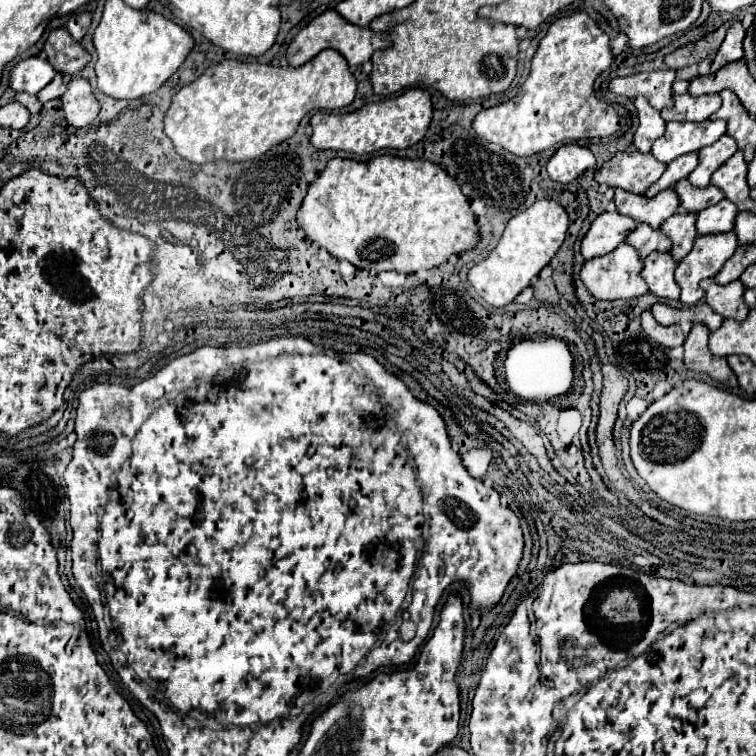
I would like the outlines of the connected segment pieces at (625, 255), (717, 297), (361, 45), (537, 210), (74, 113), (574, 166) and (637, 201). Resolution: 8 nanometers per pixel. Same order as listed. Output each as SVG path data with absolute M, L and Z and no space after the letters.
M623 242L613 252L587 260L581 270L581 280L597 300L627 300L649 292L649 286L641 278L641 270L643 270L643 260L639 258L637 250L631 244Z
M707 278L701 280L701 288L705 290L705 300L707 304L721 314L723 318L735 318L735 320L745 320L749 314L749 306L743 300L743 292L745 286L741 284L741 280L735 280L731 284L717 284L715 280Z
M327 10L321 16L313 18L303 30L299 30L299 34L295 36L295 40L287 48L287 62L289 62L289 66L303 66L313 56L317 56L321 50L333 48L333 50L337 50L349 62L349 66L361 66L363 62L371 60L371 54L375 50L389 48L391 44L393 44L391 34L377 34L371 28L355 26L355 24L347 22L345 18L341 18L339 12Z
M539 200L529 206L525 212L513 216L497 244L497 248L479 264L469 270L469 282L475 292L491 306L507 306L511 304L539 272L551 262L565 240L565 232L569 228L569 216L565 208L555 200Z
M73 78L67 86L67 92L61 96L61 102L67 122L75 128L89 126L101 110L101 104L89 86L89 80L85 78Z
M563 144L547 162L547 172L555 182L571 182L585 170L595 166L595 156L589 148L577 144Z
M667 188L653 198L639 196L627 190L615 190L615 206L617 212L631 216L637 222L645 222L653 228L659 228L669 216L677 212L679 196L673 188Z

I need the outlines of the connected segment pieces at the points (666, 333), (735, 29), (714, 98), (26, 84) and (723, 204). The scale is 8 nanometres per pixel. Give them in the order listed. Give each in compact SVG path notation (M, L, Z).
M645 310L641 314L641 324L643 324L643 330L647 332L647 336L651 336L655 342L659 342L661 346L667 346L667 348L675 348L675 346L681 346L685 342L685 334L683 330L679 328L679 324L673 324L673 326L661 326L651 310Z
M735 22L727 30L727 36L725 36L725 40L723 40L713 64L711 64L713 72L717 72L719 68L723 68L729 62L735 62L735 60L743 58L743 38L745 38L743 26L741 26L741 22Z
M675 94L673 96L675 104L669 110L671 120L679 120L679 122L703 122L707 120L713 112L719 110L721 106L721 98L719 94L707 94L707 96L691 96L691 94Z
M31 56L27 60L21 60L13 72L11 72L11 88L15 92L27 92L37 94L43 90L53 78L55 78L53 66L43 56Z
M721 200L705 212L697 214L697 232L699 234L715 234L715 232L729 232L735 226L735 216L739 214L739 208L731 200Z

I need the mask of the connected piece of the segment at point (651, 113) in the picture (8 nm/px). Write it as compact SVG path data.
M643 96L635 98L635 108L637 108L637 114L639 114L639 128L635 132L633 146L641 152L649 152L653 140L663 136L665 120L661 118L661 112L657 108L653 108L647 102L647 98L643 98Z

